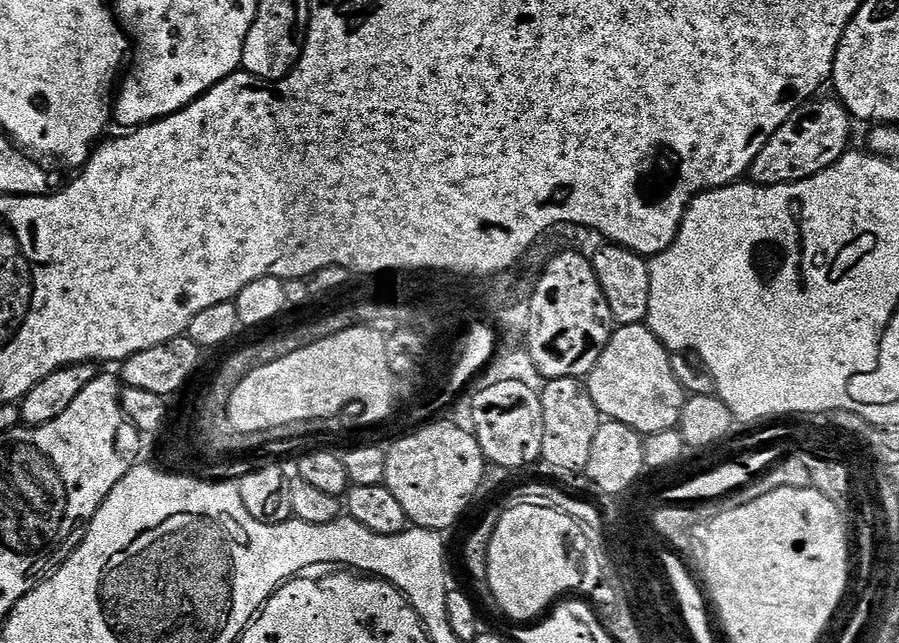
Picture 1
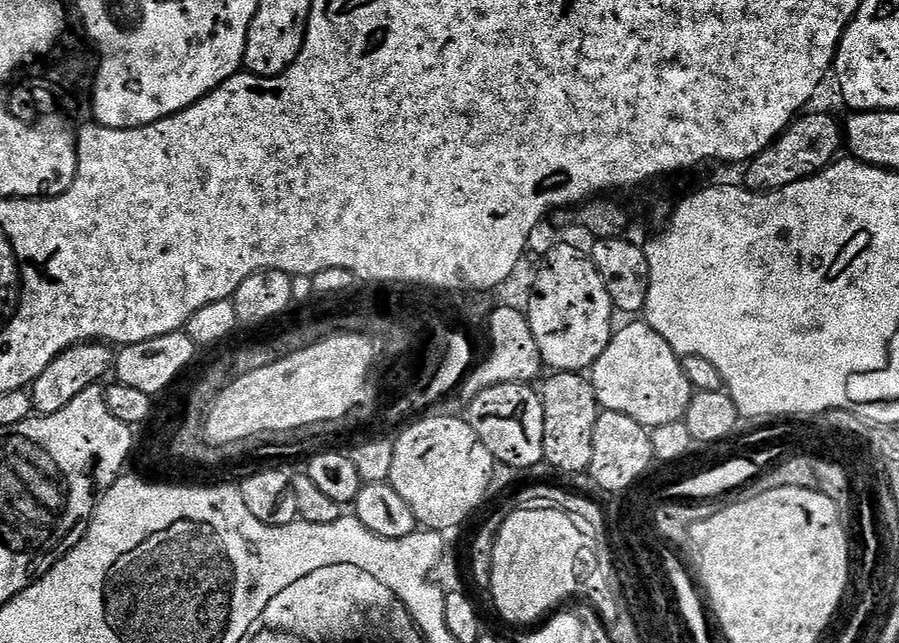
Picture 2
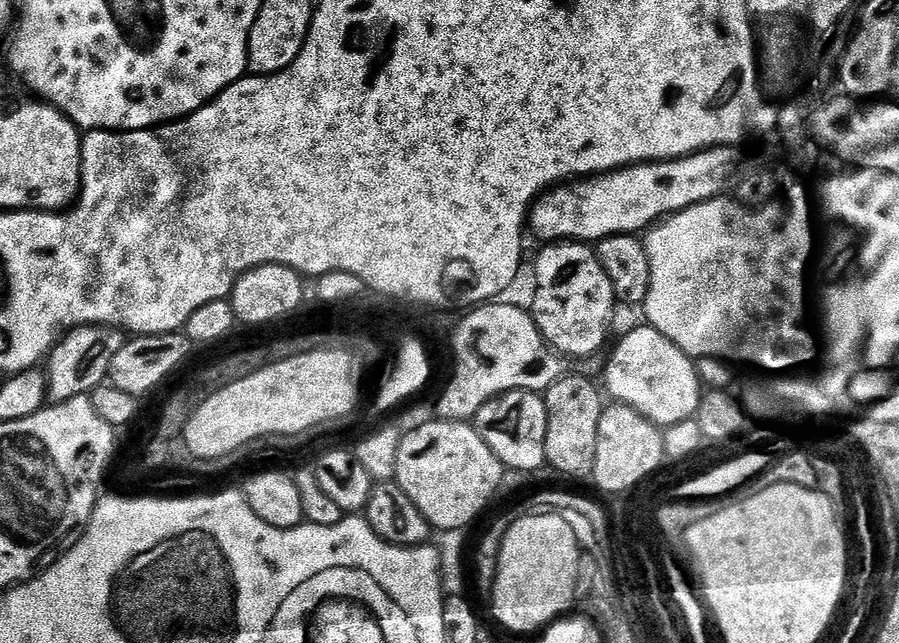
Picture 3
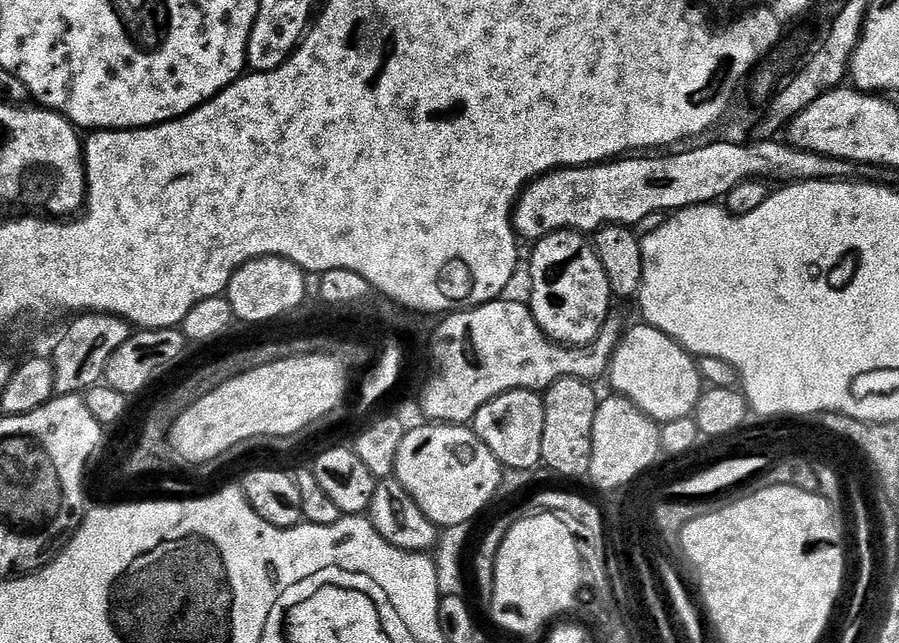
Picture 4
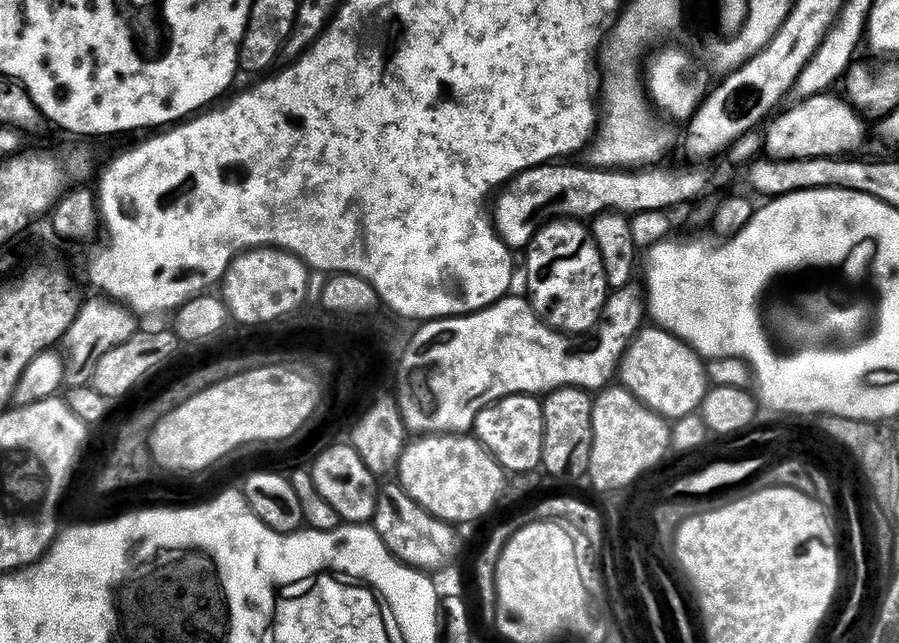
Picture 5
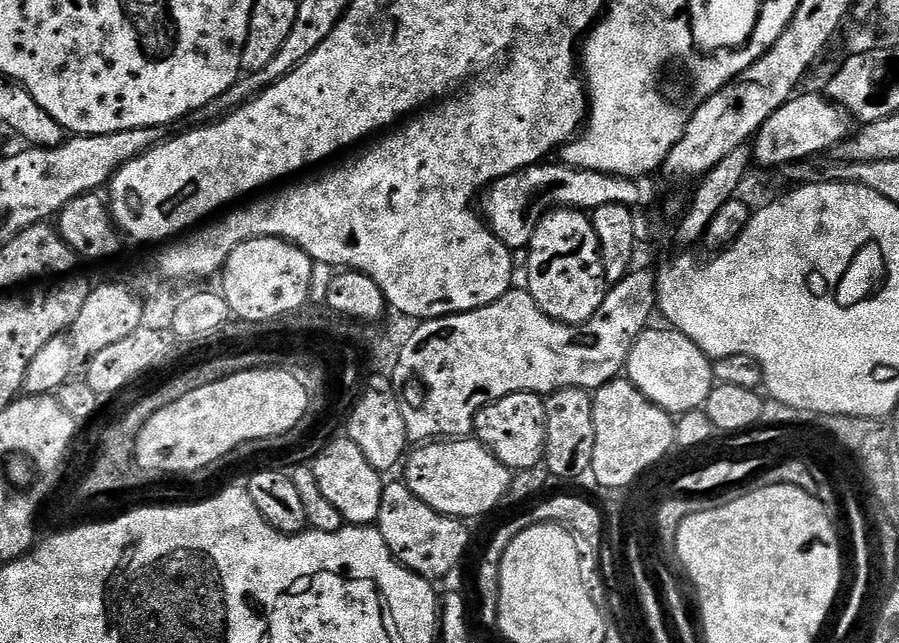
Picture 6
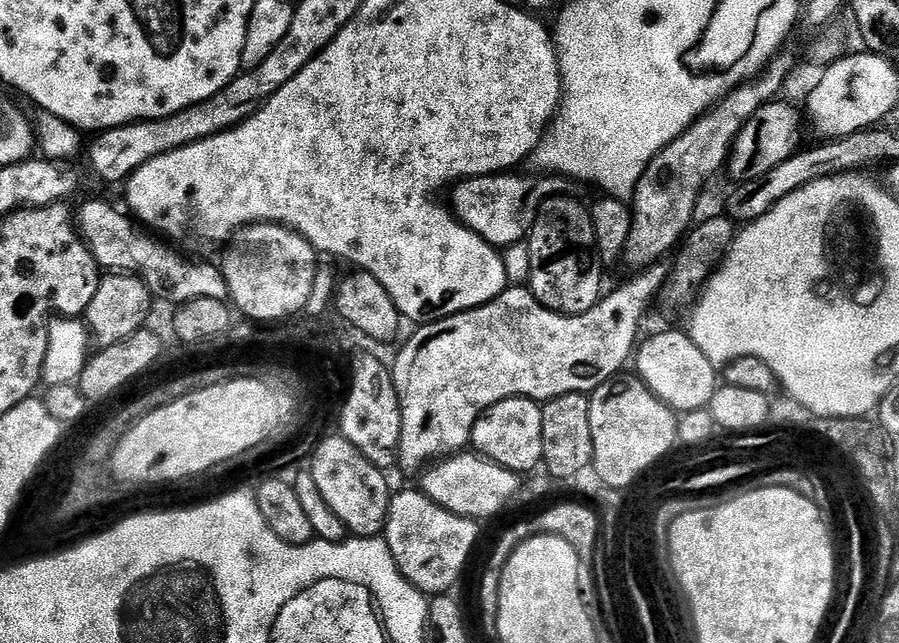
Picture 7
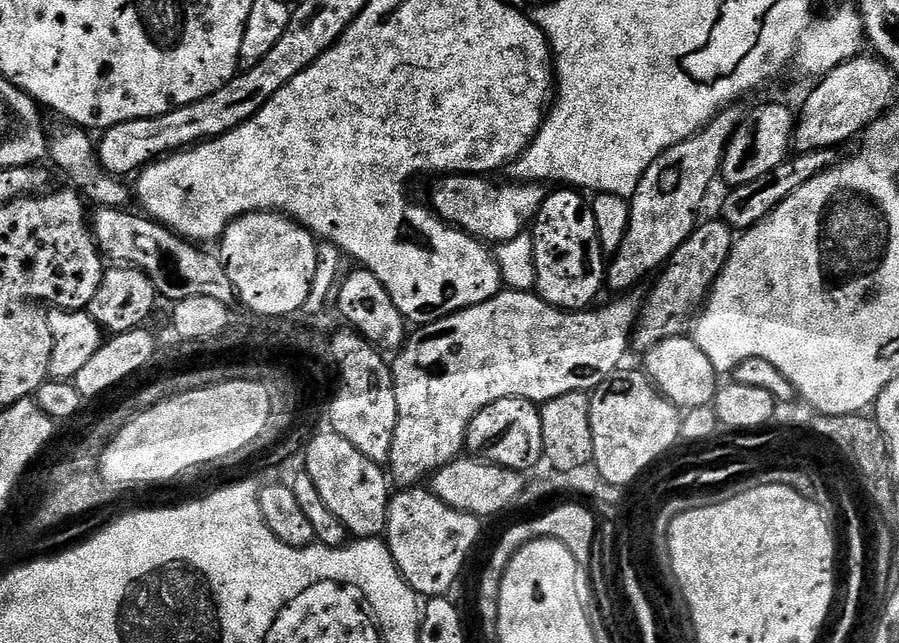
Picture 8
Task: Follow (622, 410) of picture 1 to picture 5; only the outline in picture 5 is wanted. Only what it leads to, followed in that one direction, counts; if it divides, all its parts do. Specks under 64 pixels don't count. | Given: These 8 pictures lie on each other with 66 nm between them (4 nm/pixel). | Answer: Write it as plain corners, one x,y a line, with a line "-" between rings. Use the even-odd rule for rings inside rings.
655,326
645,327
632,339
618,365
618,380
647,408
672,422
699,413
710,391
705,361
689,344

